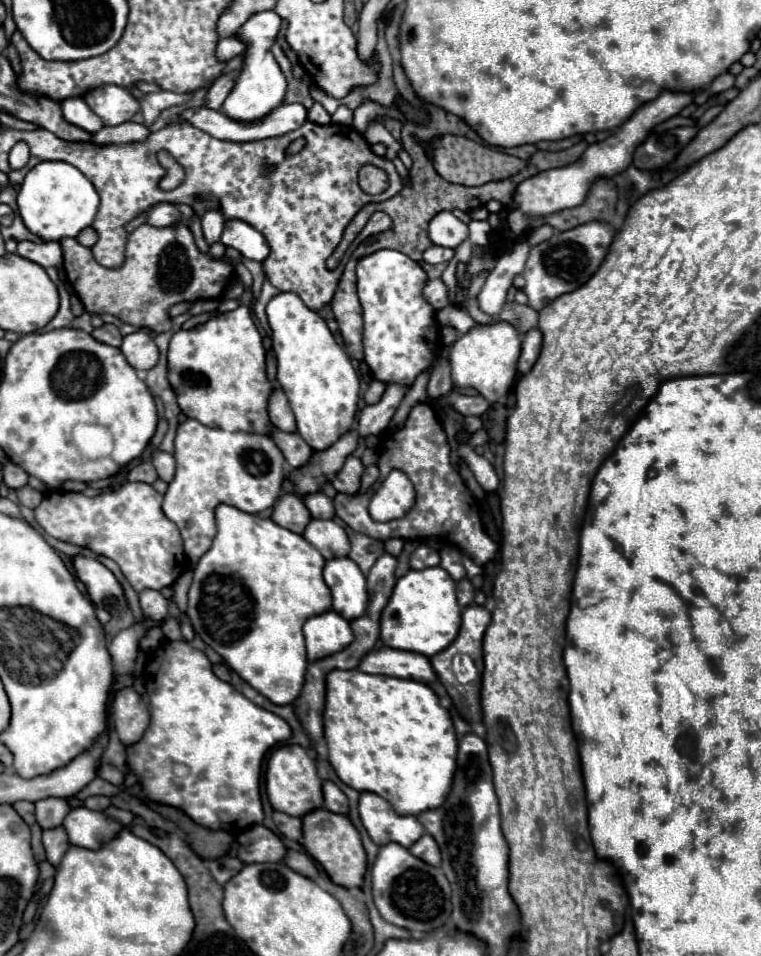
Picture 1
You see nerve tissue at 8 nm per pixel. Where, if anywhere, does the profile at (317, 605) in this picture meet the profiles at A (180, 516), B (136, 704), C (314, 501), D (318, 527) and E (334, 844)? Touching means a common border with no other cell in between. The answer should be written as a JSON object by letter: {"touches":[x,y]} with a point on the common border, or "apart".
{"A":{"touches":[216,525]},"B":"apart","C":"apart","D":{"touches":[313,546]},"E":"apart"}

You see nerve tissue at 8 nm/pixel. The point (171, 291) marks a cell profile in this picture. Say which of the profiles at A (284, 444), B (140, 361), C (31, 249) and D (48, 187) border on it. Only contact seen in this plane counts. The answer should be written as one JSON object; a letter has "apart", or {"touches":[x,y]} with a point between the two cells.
{"A":"apart","B":{"touches":[146,329]},"C":{"touches":[61,253]},"D":{"touches":[67,236]}}

